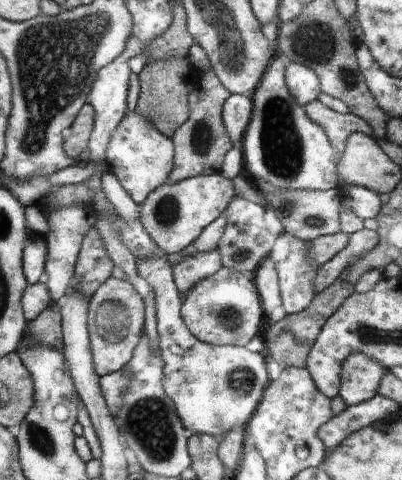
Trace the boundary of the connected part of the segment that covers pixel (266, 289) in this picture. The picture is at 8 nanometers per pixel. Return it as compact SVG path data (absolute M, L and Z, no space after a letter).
M269 257L261 263L255 272L254 283L260 297L264 315L281 306L282 301L275 263Z

